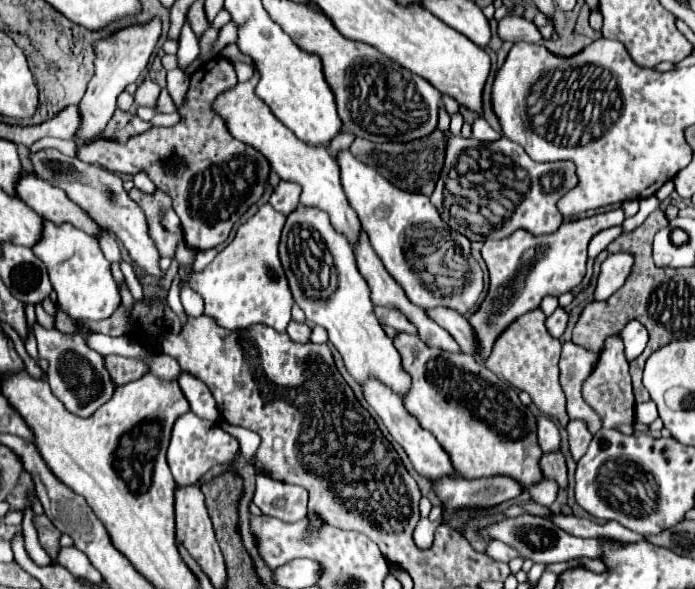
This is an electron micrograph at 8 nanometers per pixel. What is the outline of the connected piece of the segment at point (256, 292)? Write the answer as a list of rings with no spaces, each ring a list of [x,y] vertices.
[[[264,204],[236,230],[234,240],[202,272],[192,274],[192,290],[204,298],[204,312],[220,326],[236,330],[254,324],[268,324],[278,332],[286,332],[294,300],[278,260],[278,240],[284,222],[286,216],[272,210],[270,204]]]

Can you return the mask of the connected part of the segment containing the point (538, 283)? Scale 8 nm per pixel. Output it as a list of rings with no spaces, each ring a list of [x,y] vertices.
[[[618,208],[590,218],[568,220],[556,232],[544,236],[534,236],[526,230],[518,230],[502,240],[486,240],[482,248],[482,258],[490,272],[490,290],[478,312],[470,316],[470,324],[474,326],[480,340],[478,354],[482,358],[488,358],[496,336],[518,316],[538,308],[540,300],[546,294],[560,296],[576,288],[586,274],[586,248],[592,236],[622,222],[624,212]]]

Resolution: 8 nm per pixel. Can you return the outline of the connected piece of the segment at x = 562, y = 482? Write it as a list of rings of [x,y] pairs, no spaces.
[[[552,452],[552,454],[544,454],[540,460],[544,478],[558,482],[558,486],[564,490],[568,486],[568,476],[566,476],[566,462],[562,452]]]

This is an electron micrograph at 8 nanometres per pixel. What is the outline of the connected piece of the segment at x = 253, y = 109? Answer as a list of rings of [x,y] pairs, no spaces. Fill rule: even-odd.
[[[255,72],[252,80],[248,80],[244,84],[236,84],[232,90],[222,93],[214,101],[215,112],[226,120],[226,126],[228,126],[228,131],[232,136],[254,146],[256,150],[260,150],[268,158],[272,170],[282,180],[290,180],[302,188],[302,196],[300,196],[302,206],[314,206],[314,208],[320,208],[322,212],[326,212],[330,216],[330,224],[334,226],[334,230],[342,232],[348,238],[350,246],[356,248],[356,244],[360,240],[362,226],[360,226],[356,212],[350,208],[346,194],[342,192],[338,164],[332,160],[332,156],[328,154],[326,148],[310,146],[310,144],[304,144],[302,140],[298,140],[272,114],[270,108],[266,108],[266,104],[262,104],[262,100],[258,100],[255,88],[259,80],[260,76]]]

